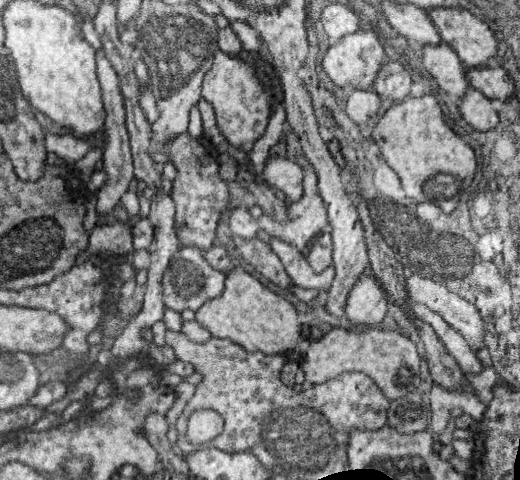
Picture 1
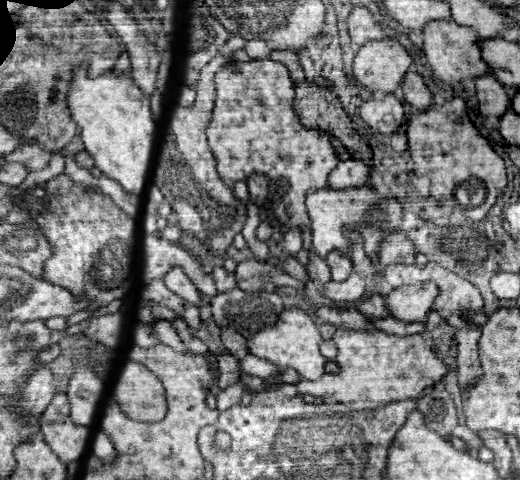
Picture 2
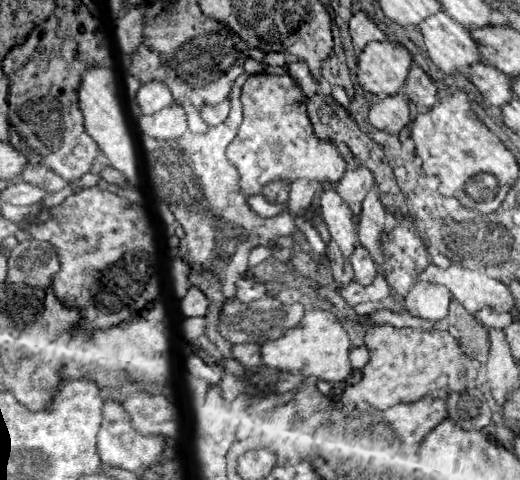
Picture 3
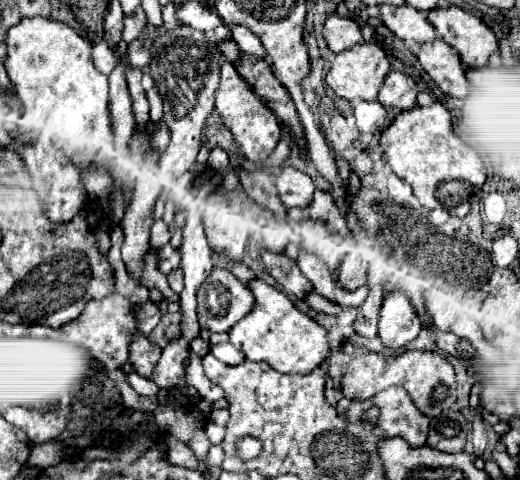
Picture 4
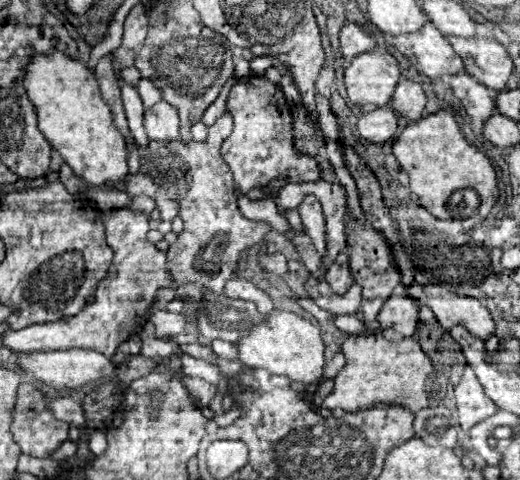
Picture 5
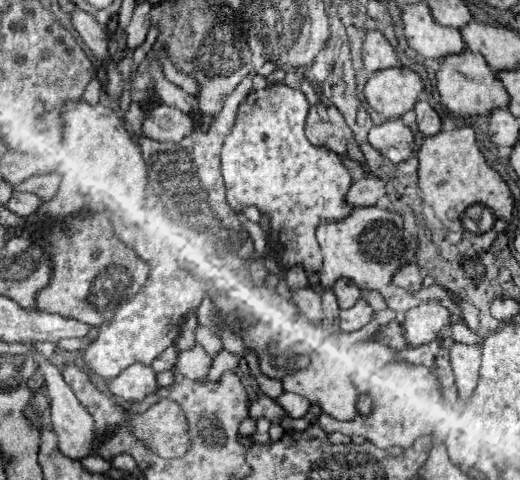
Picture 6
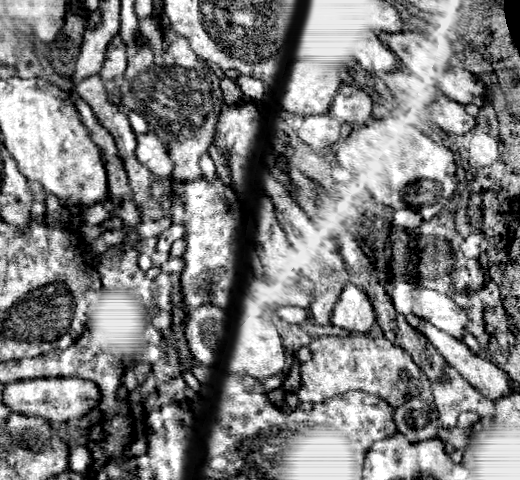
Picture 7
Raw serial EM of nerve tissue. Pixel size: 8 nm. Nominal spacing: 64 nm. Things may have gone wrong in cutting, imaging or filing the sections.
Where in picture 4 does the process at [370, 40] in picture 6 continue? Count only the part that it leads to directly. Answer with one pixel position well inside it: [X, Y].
[342, 34]

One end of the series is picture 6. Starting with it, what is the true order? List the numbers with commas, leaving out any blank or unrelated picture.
6, 2, 3, 5, 7, 1, 4

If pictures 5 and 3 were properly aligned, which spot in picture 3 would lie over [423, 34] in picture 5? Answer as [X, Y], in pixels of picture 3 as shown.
[427, 22]

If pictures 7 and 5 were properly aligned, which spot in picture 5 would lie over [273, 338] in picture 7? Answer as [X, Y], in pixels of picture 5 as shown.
[314, 342]

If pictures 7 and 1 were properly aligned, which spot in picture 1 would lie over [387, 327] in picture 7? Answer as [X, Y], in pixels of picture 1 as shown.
[401, 318]

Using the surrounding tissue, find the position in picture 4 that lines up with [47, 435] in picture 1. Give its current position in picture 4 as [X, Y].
[89, 465]

